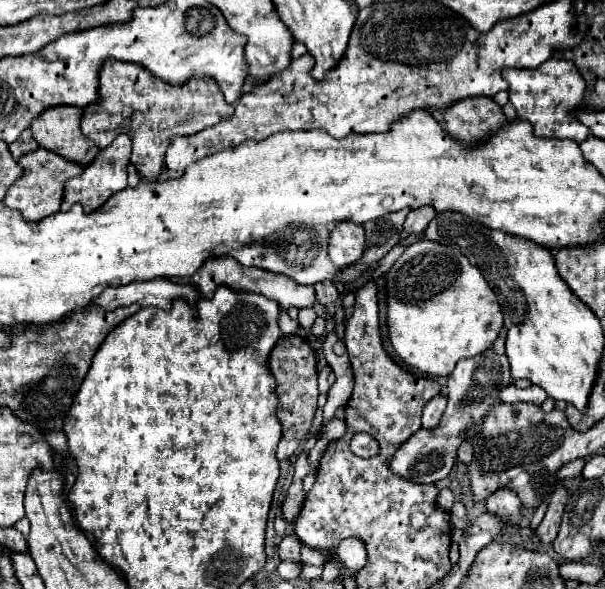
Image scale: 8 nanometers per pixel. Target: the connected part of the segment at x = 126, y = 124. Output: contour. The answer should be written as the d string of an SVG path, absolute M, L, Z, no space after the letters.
M107 58L99 72L99 100L83 108L81 130L99 148L107 148L117 134L127 132L133 142L131 162L139 174L151 182L163 166L171 136L191 136L231 114L233 106L225 102L217 82L211 76L193 76L185 84L173 86L161 78L155 78L139 64Z

